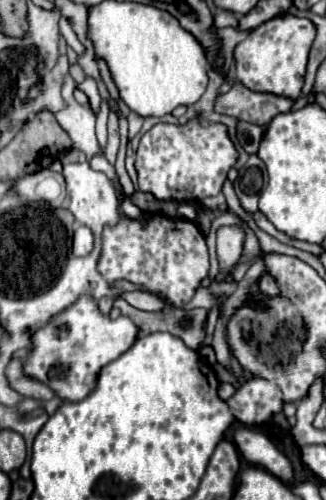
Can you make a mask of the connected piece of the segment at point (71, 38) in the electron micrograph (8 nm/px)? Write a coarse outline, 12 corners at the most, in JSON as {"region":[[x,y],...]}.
{"region":[[61,16],[59,27],[66,43],[77,53],[85,49],[66,17]]}

